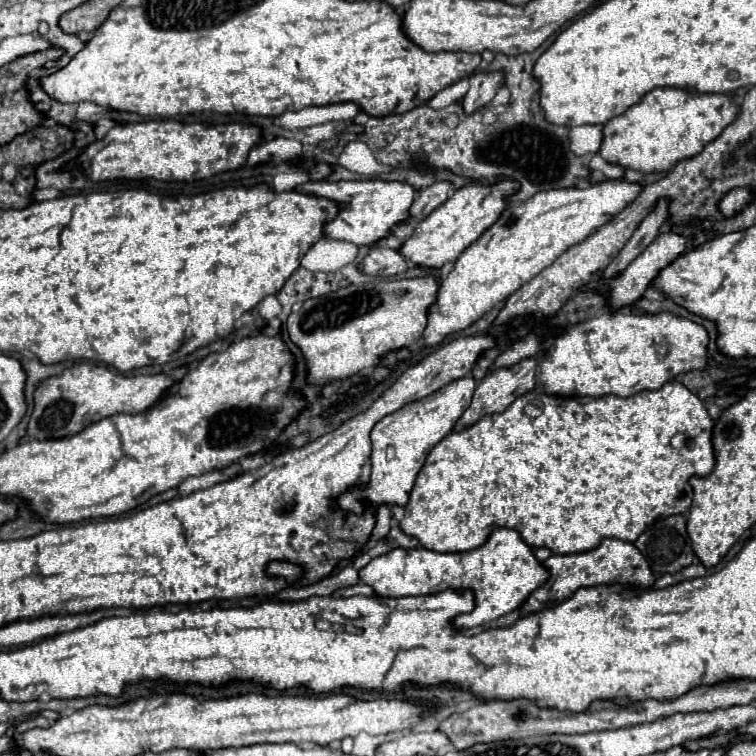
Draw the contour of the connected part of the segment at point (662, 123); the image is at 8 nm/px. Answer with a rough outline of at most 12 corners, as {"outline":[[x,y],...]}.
{"outline":[[649,91],[603,125],[599,155],[669,171],[733,123],[723,93]]}

